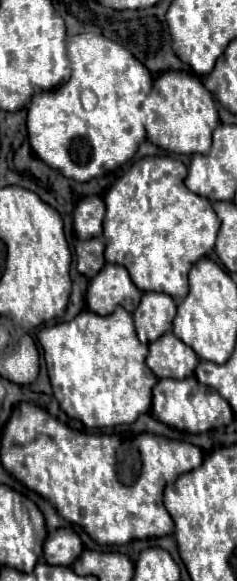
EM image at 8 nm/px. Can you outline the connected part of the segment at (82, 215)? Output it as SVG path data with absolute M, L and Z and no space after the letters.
M83 197L75 211L73 211L73 227L79 239L101 237L103 233L103 217L105 217L105 203L101 197Z

